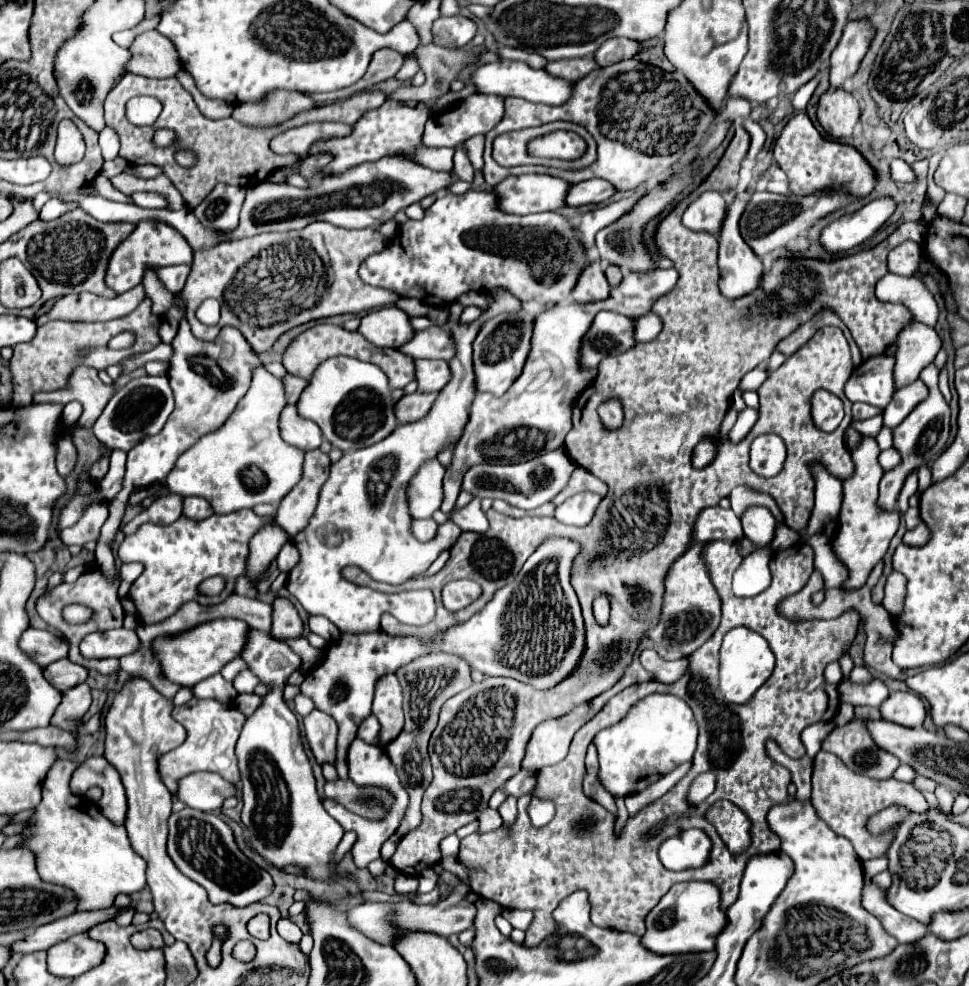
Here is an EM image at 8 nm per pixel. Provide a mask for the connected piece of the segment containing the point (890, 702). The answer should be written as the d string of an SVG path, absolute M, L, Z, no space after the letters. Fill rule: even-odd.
M891 692L889 698L879 706L879 712L883 720L907 728L923 726L923 720L927 716L921 698L913 692Z

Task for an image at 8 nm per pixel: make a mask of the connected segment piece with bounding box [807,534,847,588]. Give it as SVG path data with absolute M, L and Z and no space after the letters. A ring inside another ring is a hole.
M817 534L807 540L807 544L815 550L815 568L823 574L825 584L835 588L841 586L847 578L845 566L837 560L837 556L831 550L831 540L825 534Z

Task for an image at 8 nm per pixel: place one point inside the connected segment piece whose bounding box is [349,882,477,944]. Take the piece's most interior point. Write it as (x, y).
(379, 921)

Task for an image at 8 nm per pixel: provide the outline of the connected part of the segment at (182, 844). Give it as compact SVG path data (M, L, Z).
M183 808L169 816L167 852L175 866L191 880L201 884L213 904L233 904L245 908L265 900L273 892L273 880L267 870L251 862L235 844L233 830L215 814Z

